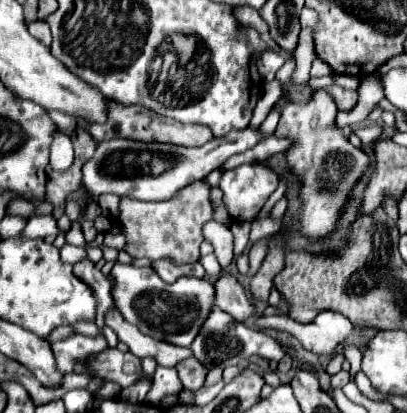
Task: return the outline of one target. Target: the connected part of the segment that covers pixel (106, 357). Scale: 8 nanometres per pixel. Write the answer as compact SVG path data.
M107 348L101 354L95 354L87 360L85 368L99 378L113 380L119 386L131 386L141 374L141 358L131 352L121 352L117 348Z

